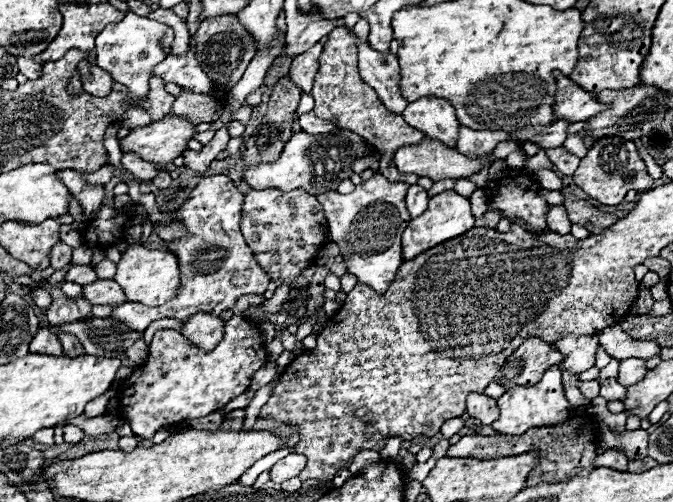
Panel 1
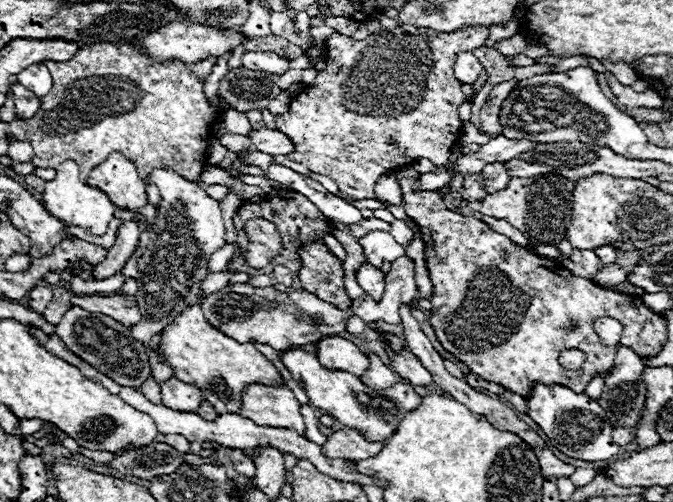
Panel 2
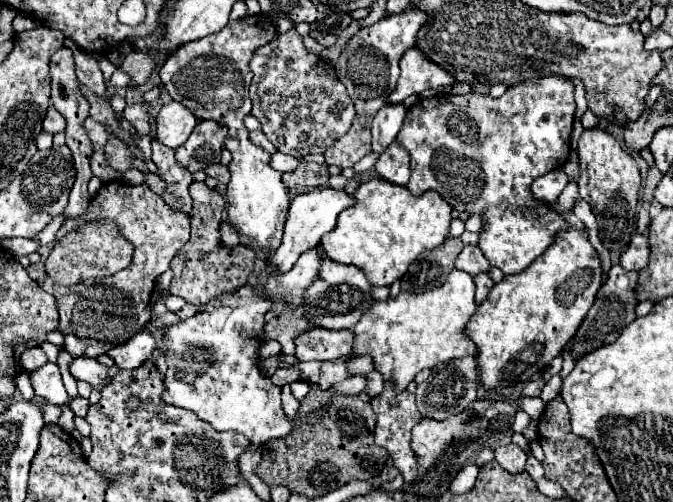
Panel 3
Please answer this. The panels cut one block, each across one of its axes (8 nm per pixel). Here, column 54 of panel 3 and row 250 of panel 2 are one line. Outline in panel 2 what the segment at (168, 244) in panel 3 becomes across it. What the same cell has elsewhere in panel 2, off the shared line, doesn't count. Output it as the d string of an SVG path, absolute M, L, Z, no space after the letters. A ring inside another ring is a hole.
M296 192L296 196L290 198L290 200L286 200L286 198L274 198L274 196L264 196L262 202L248 202L248 200L244 200L242 206L236 210L236 214L234 214L234 218L232 218L232 222L234 222L234 226L236 226L238 242L244 242L244 238L246 238L246 236L244 236L244 224L246 224L246 220L250 220L250 218L266 218L266 220L272 218L272 220L276 222L278 230L280 230L282 236L284 236L284 254L286 254L286 256L277 256L274 258L272 264L286 266L286 268L292 272L292 278L294 278L294 280L298 278L298 270L300 270L300 262L302 262L302 258L298 256L298 248L304 246L304 244L310 244L310 242L314 242L314 240L324 240L326 234L332 234L332 224L330 224L330 220L328 220L306 196L302 196L302 194L298 194L298 192Z

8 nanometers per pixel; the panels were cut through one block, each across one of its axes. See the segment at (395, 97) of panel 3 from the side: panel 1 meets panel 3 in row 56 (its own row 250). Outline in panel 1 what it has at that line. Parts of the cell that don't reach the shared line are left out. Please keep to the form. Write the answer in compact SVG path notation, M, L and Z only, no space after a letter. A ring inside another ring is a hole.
M452 190L442 192L434 198L430 198L426 212L422 216L410 220L408 228L404 230L404 234L402 234L402 260L406 262L412 256L418 256L424 250L438 246L444 240L450 240L450 238L456 238L456 236L468 232L470 228L474 228L474 216L470 214L470 200L452 192Z

